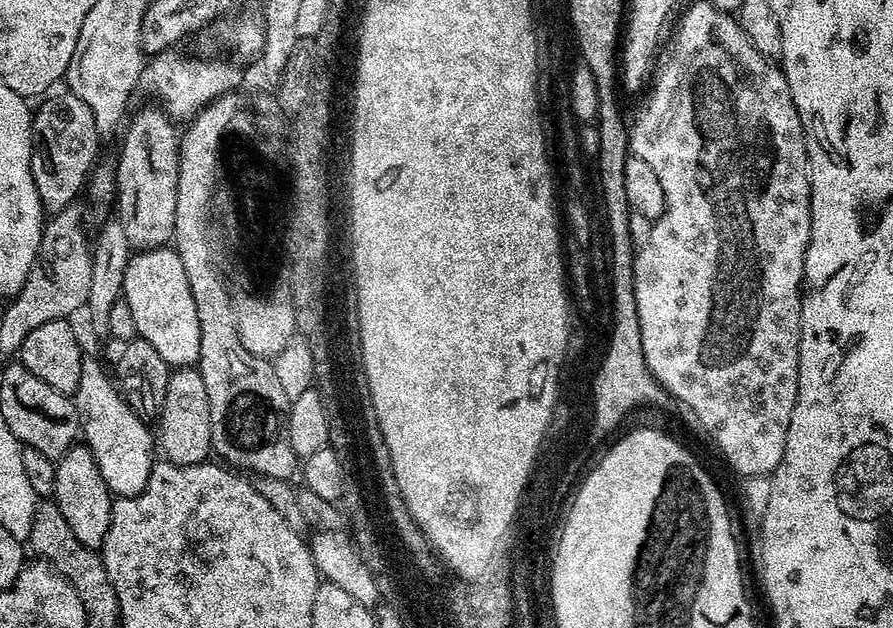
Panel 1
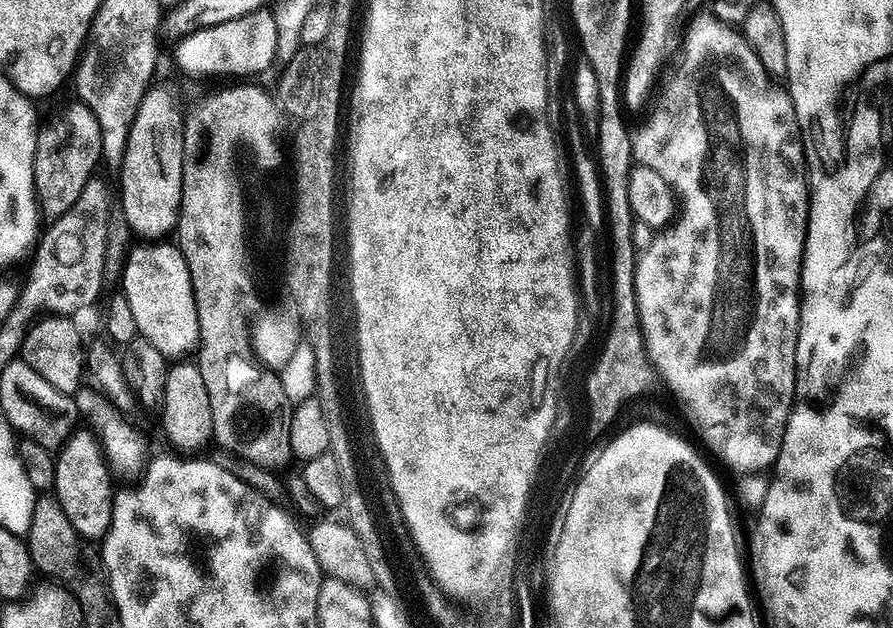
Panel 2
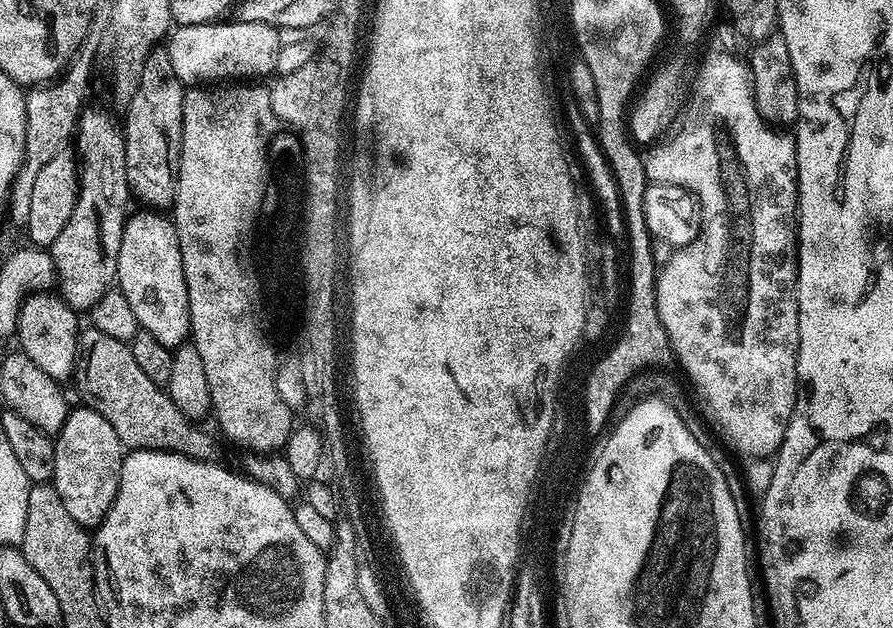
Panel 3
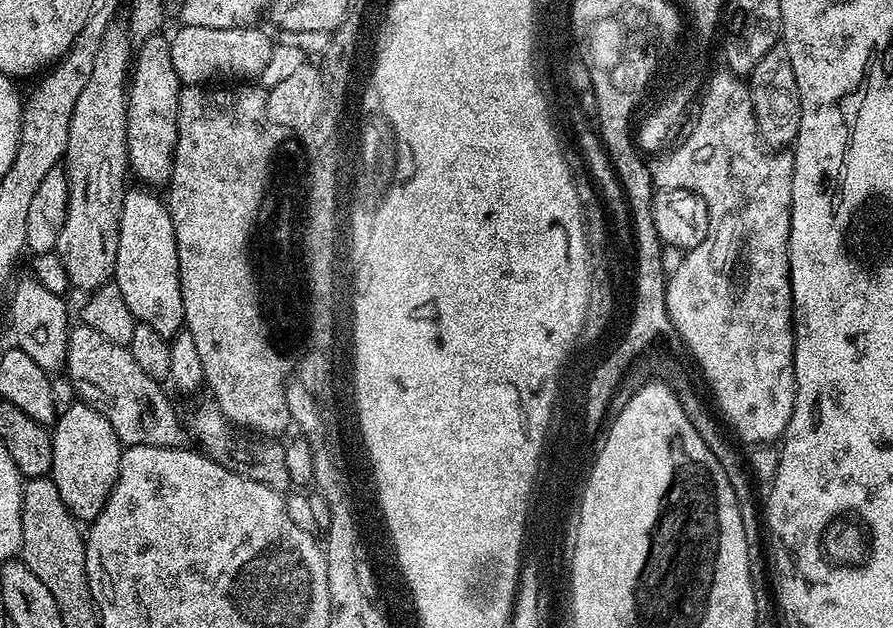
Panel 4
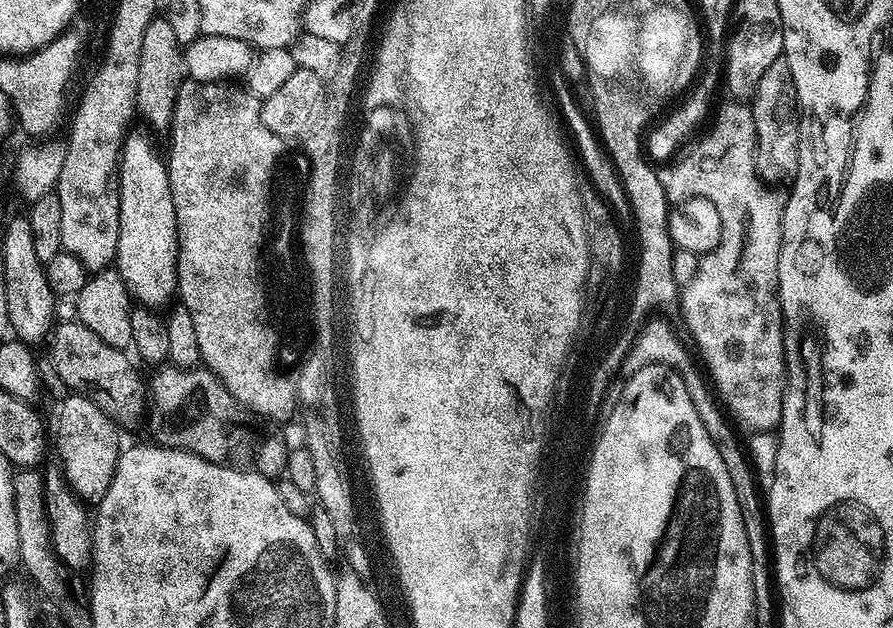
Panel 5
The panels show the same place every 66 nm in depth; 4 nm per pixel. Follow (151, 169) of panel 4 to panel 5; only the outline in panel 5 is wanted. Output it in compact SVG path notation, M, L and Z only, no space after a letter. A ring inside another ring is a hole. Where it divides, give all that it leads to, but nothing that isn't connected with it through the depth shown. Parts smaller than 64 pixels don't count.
M163 18L153 19L148 26L142 39L142 50L138 64L138 88L136 90L136 110L139 119L143 119L152 127L164 131L171 125L174 102L177 101L177 92L186 78L182 45L172 27Z

